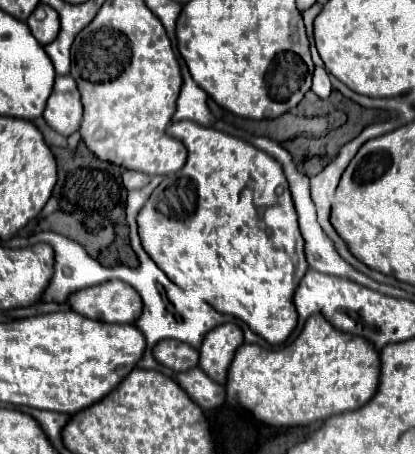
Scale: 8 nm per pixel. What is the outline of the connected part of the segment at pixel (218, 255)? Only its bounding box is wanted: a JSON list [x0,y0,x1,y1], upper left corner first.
[138,121,308,345]

